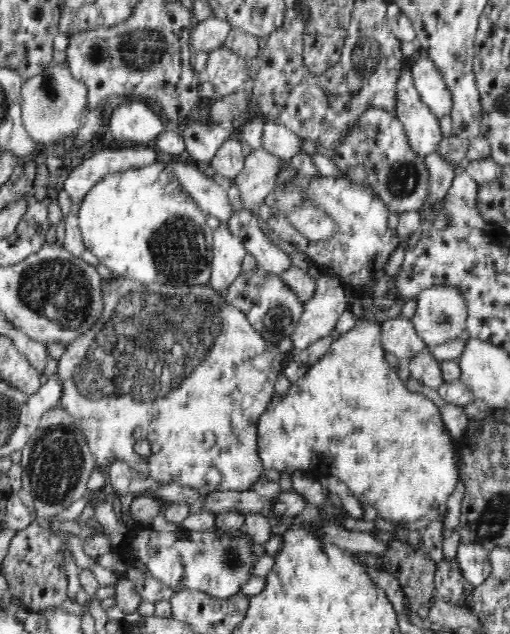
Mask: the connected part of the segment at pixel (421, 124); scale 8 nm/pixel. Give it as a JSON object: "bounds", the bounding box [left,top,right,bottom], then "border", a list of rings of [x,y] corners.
{"bounds":[393,68,442,156],"border":[[[403,68],[397,78],[393,112],[403,125],[412,151],[422,156],[436,152],[442,138],[440,118],[419,99],[409,68]]]}

